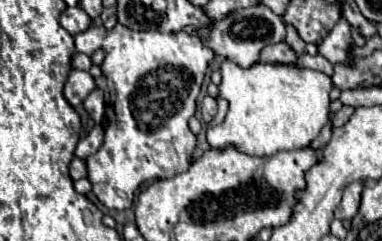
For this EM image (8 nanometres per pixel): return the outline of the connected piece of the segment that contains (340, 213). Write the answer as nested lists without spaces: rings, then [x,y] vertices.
[[[354,183],[344,191],[344,199],[340,203],[340,209],[336,211],[338,219],[352,219],[358,213],[360,191],[362,191],[362,183]]]

